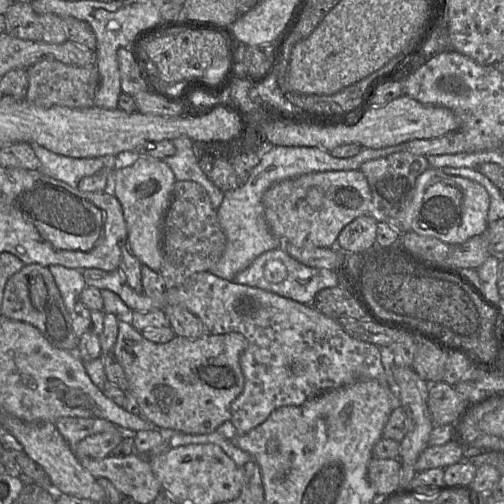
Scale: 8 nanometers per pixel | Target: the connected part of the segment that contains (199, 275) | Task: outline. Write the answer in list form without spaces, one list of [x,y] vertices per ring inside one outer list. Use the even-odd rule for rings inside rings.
[[[97,268],[77,269],[81,271],[86,286],[108,289],[117,294],[132,310],[148,312],[164,310],[168,305],[180,305],[197,316],[210,334],[241,333],[248,345],[240,356],[240,367],[244,376],[244,388],[231,404],[230,422],[236,435],[244,435],[262,424],[269,415],[282,406],[301,406],[307,401],[330,390],[352,385],[361,380],[377,380],[391,384],[391,363],[386,363],[383,349],[349,336],[337,319],[326,316],[311,304],[301,304],[264,289],[225,280],[210,272],[197,272],[178,287],[166,289],[160,296],[148,296],[133,290],[119,269],[105,271]]]

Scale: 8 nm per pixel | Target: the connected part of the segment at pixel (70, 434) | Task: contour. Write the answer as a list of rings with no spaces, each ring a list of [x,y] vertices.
[[[63,417],[54,425],[73,453],[76,445],[84,438],[118,428],[108,420],[78,417]]]

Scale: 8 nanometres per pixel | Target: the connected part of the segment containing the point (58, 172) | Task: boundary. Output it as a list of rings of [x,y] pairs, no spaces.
[[[31,143],[31,147],[36,157],[39,159],[41,163],[39,171],[46,176],[65,182],[72,188],[77,188],[78,183],[82,178],[86,176],[91,176],[99,172],[101,169],[103,169],[105,166],[106,159],[116,159],[116,158],[95,158],[95,157],[73,158],[53,153],[37,143]]]

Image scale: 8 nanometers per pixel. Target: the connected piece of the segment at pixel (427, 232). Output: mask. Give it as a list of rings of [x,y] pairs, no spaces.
[[[429,167],[416,179],[410,203],[410,230],[449,245],[461,244],[487,230],[489,206],[489,194],[481,184]]]

